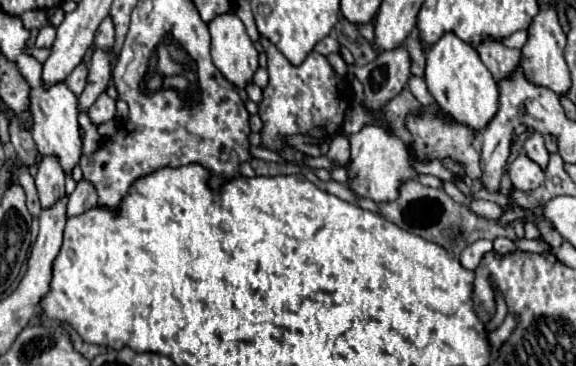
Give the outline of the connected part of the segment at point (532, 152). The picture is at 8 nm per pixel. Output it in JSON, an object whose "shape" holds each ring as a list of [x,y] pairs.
{"shape":[[[534,132],[534,134],[526,140],[526,144],[524,144],[524,152],[526,152],[526,156],[528,156],[532,162],[536,162],[542,170],[548,166],[548,150],[546,150],[546,146],[544,146],[544,136],[542,136],[542,134]]]}

